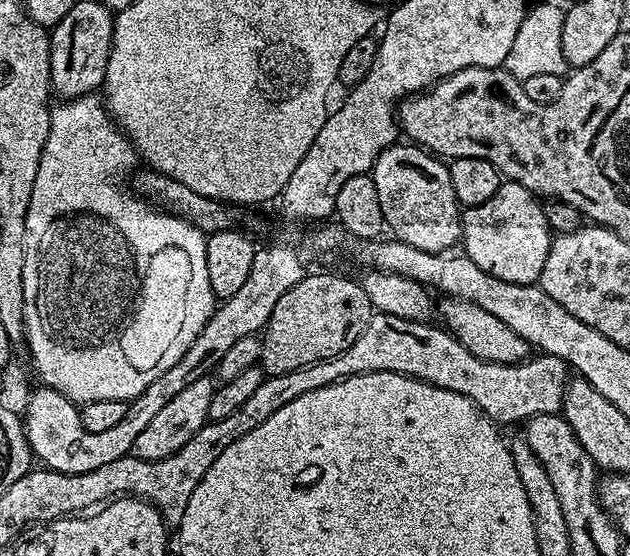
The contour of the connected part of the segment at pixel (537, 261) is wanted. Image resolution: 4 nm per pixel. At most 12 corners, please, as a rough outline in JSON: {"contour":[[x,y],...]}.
{"contour":[[500,181],[461,214],[481,272],[534,286],[553,232],[529,188]]}

